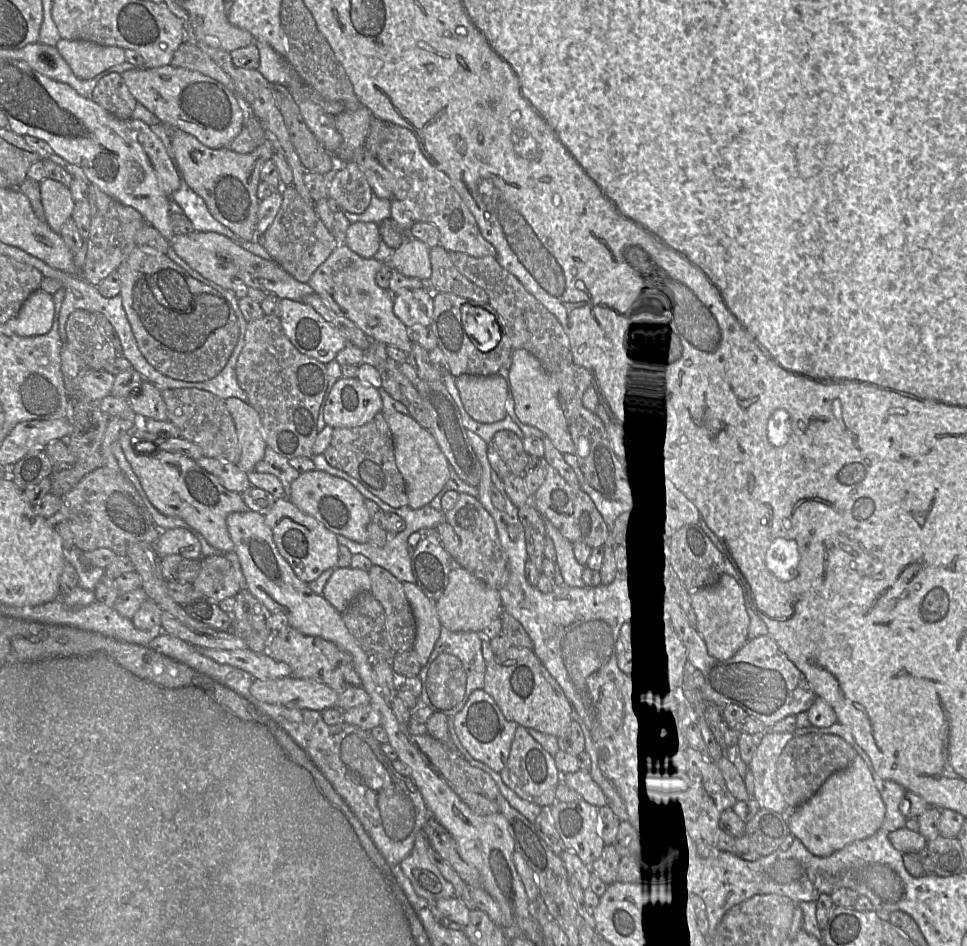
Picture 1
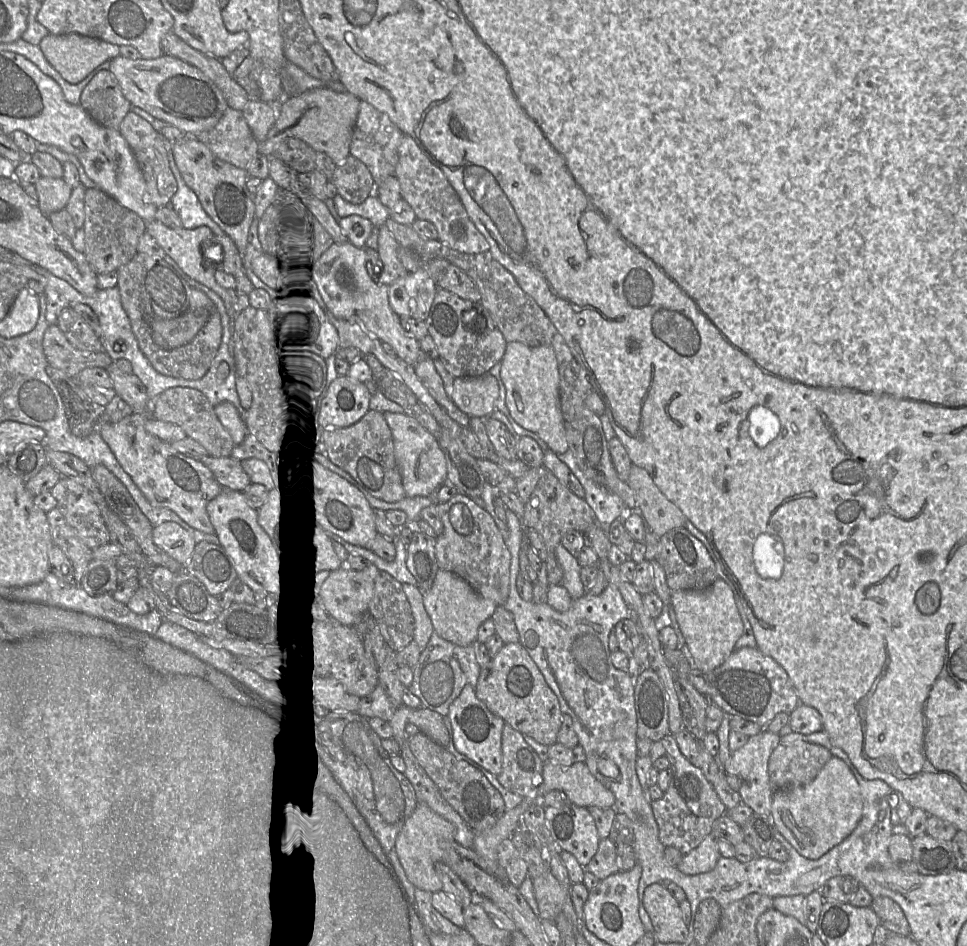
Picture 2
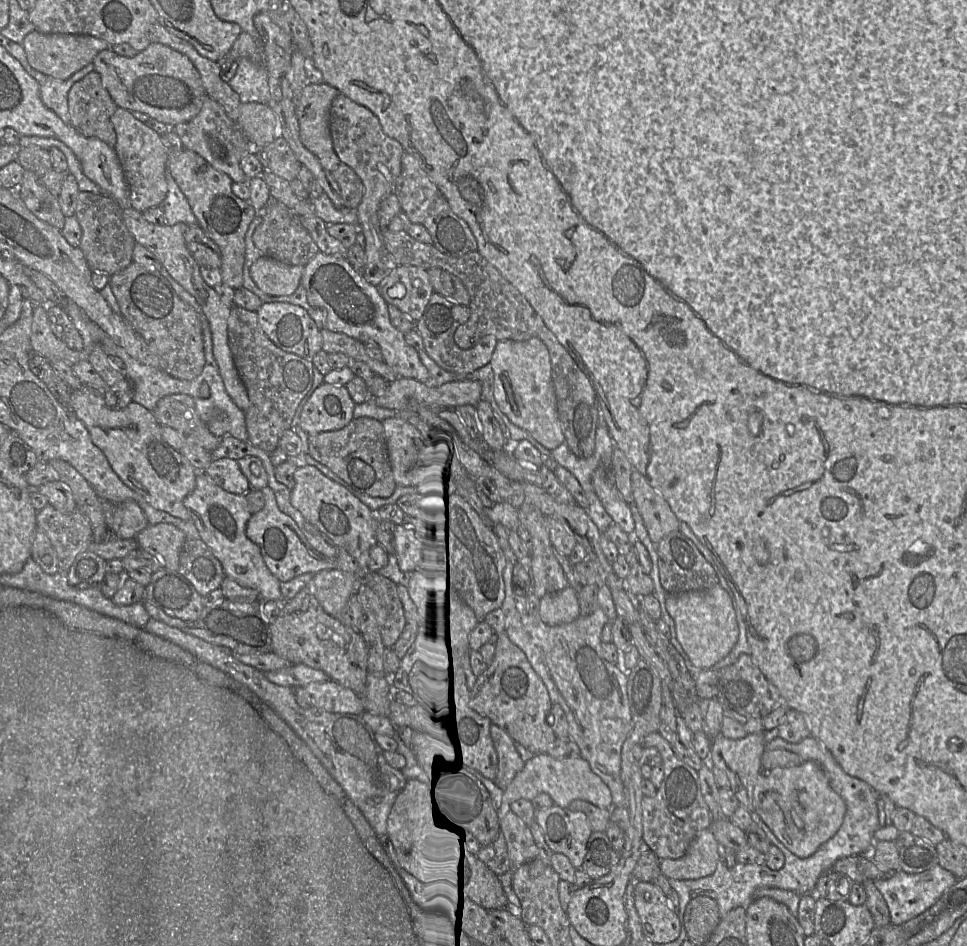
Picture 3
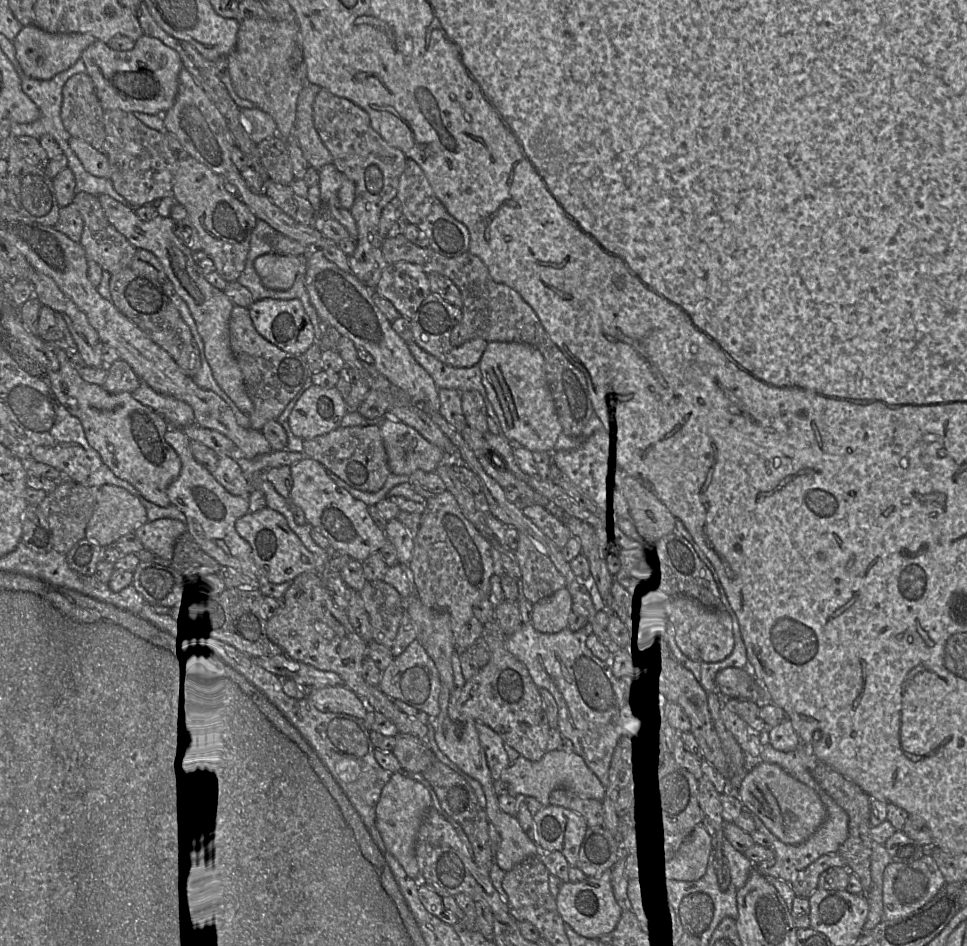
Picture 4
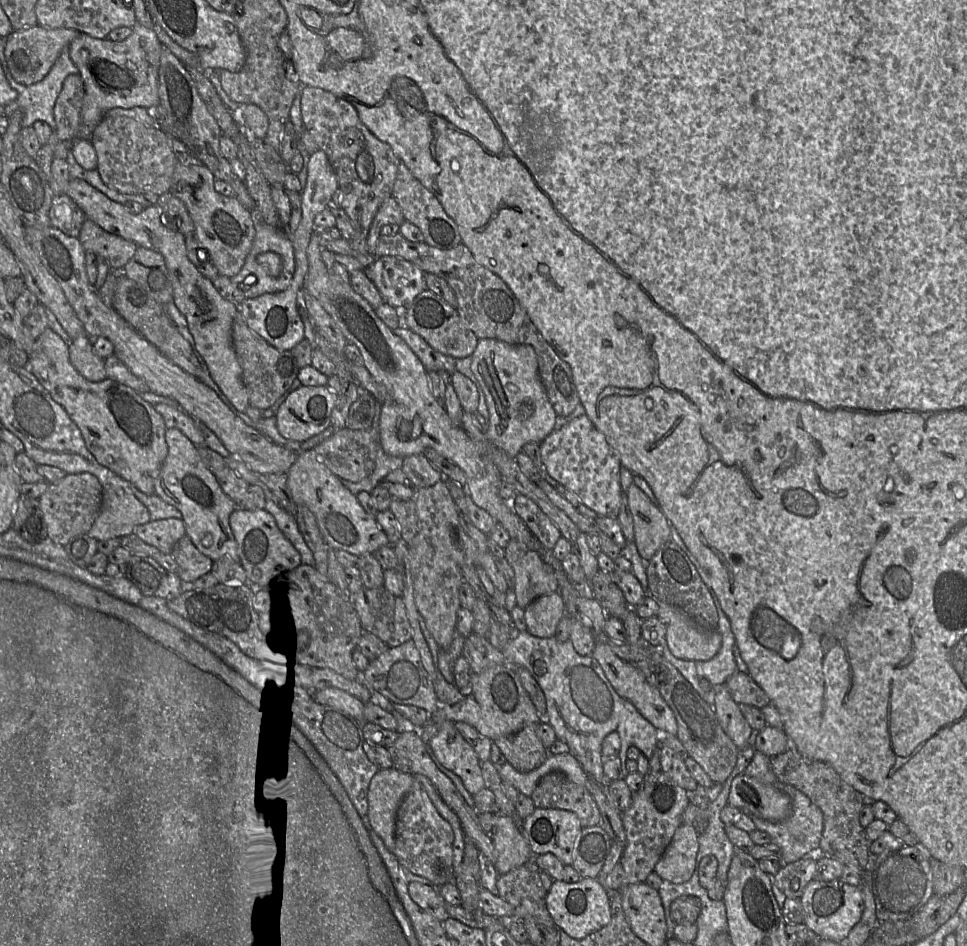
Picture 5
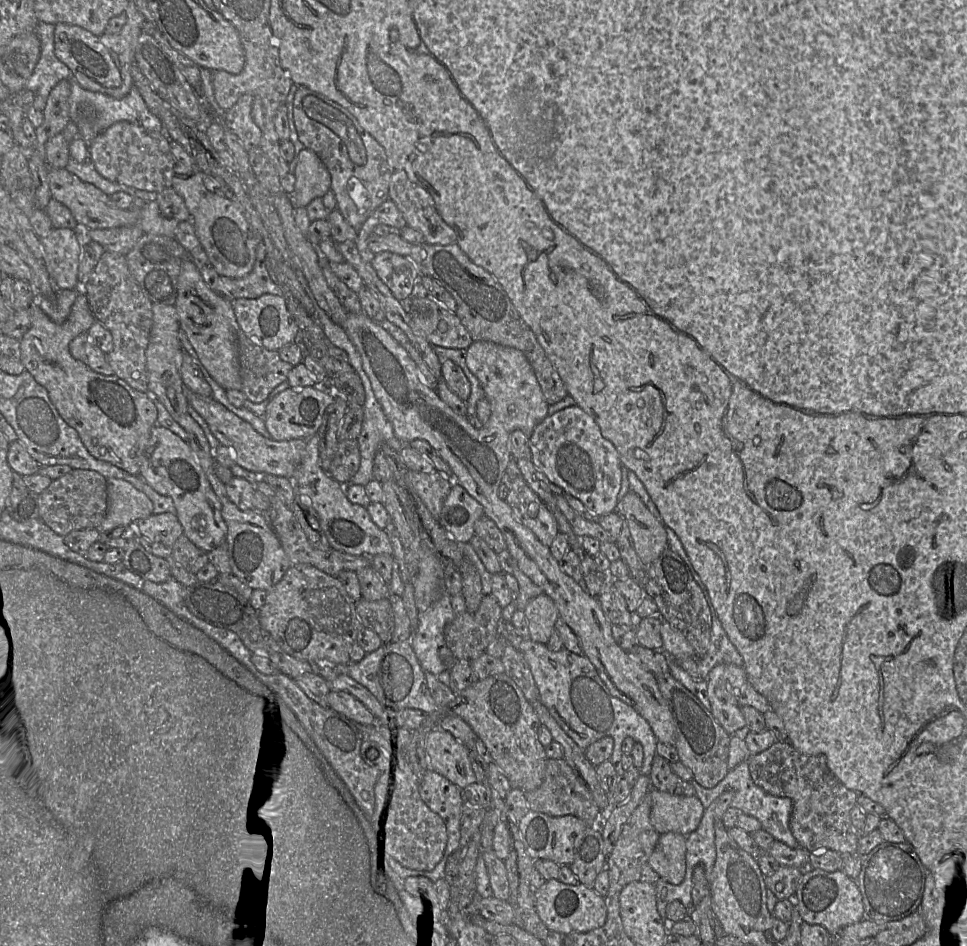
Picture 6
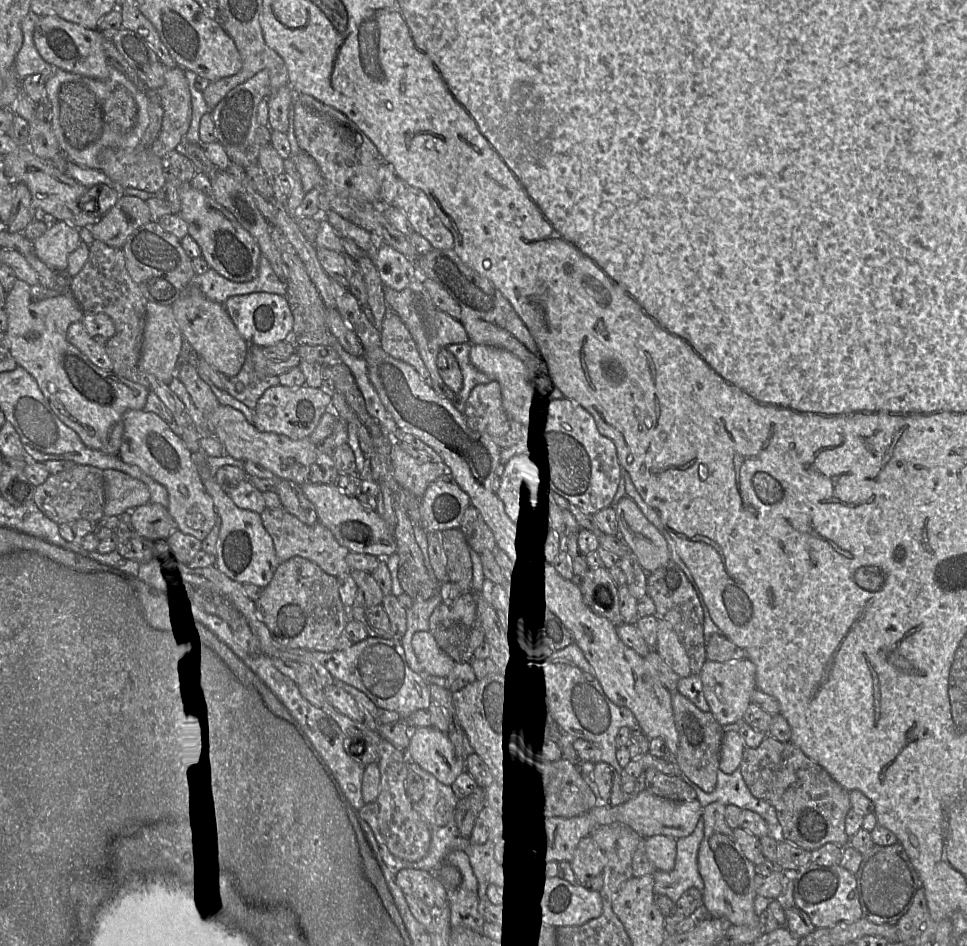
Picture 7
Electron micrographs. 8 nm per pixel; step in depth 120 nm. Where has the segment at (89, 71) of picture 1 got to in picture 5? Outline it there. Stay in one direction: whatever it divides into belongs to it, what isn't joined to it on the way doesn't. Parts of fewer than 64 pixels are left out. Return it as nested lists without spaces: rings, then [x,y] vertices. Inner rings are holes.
[[[41,25],[11,33],[6,40],[5,59],[14,80],[23,85],[40,82],[50,72],[57,58],[81,32],[74,29],[51,29]]]

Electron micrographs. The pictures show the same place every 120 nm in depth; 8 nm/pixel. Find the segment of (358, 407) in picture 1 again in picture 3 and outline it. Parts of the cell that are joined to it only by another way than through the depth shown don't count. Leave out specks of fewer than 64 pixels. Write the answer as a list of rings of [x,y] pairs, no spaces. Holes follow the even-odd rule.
[[[323,383],[314,391],[309,391],[297,409],[292,426],[299,426],[308,436],[340,430],[354,419],[355,406],[346,386]]]

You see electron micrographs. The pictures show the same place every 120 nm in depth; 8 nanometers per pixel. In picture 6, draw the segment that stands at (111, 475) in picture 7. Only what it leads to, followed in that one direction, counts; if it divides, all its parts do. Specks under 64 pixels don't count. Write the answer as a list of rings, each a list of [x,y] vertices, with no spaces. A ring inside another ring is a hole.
[[[107,479],[107,494],[108,509],[99,533],[117,527],[132,528],[139,520],[153,514],[152,501],[125,480]]]

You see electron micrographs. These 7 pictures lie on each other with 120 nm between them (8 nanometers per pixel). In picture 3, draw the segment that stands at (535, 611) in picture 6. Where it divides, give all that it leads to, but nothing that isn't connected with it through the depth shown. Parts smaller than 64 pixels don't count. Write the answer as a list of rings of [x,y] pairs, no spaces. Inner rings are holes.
[[[567,586],[565,589],[541,598],[538,615],[549,626],[573,622],[580,616],[577,592]]]

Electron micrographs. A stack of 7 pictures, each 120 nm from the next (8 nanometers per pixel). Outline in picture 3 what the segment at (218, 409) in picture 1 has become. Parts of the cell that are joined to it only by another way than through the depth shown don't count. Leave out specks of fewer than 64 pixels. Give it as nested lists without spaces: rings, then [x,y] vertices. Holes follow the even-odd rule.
[[[173,394],[161,398],[153,413],[161,426],[173,428],[186,436],[193,436],[210,454],[223,439],[209,431],[196,412],[194,399],[188,395]]]

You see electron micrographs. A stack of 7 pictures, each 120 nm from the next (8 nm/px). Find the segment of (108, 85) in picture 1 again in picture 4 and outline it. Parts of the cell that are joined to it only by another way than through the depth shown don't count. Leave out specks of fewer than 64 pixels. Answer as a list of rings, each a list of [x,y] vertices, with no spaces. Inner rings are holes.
[[[86,73],[71,76],[63,87],[62,97],[61,119],[67,132],[104,153],[105,111],[91,77]]]

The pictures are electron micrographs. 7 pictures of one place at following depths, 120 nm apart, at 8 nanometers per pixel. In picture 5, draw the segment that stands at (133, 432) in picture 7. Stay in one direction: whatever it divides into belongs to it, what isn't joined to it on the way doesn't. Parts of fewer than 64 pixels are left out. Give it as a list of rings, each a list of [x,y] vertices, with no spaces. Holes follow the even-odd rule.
[[[167,428],[165,441],[168,447],[168,454],[155,478],[155,493],[182,513],[186,534],[202,554],[213,561],[217,561],[222,557],[230,557],[235,561],[239,561],[237,542],[230,527],[229,516],[236,508],[243,507],[238,506],[223,492],[216,476],[202,462],[198,447],[180,430]]]

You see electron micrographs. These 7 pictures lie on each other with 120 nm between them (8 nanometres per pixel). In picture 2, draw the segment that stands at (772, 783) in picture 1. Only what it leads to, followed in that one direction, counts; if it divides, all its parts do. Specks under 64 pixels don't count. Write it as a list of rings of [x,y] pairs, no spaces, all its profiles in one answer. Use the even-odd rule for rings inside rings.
[[[763,729],[759,734],[749,737],[746,744],[732,752],[722,764],[722,769],[726,774],[740,779],[739,794],[742,802],[749,806],[755,814],[771,815],[773,788],[768,773],[768,761],[771,753],[779,744],[780,736],[777,733]]]

